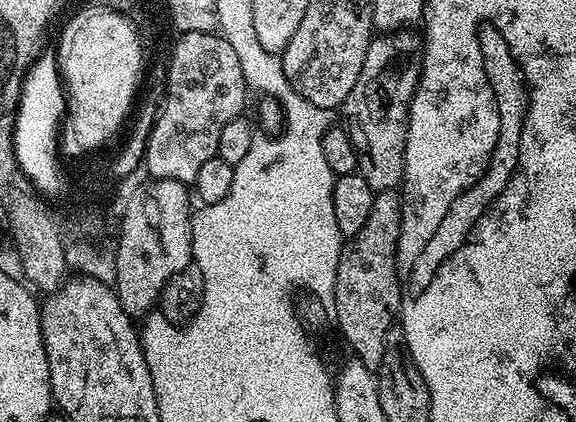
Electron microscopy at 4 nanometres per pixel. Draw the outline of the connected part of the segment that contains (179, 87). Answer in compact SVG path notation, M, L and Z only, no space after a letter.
M192 32L183 38L174 56L171 86L164 93L159 118L151 128L145 146L144 162L151 179L167 178L183 184L193 184L196 172L207 160L212 160L218 153L220 132L228 120L239 117L246 106L248 87L244 80L244 72L240 68L240 60L236 52L232 52L232 44L222 38L221 33L205 34Z

